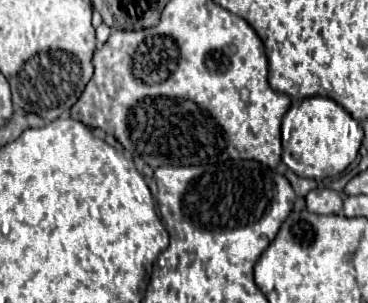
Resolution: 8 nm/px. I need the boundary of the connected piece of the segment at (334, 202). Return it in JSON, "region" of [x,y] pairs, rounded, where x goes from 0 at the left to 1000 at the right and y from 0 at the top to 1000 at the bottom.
{"region":[[[853,624],[832,644],[832,690],[864,710],[918,710],[929,696],[929,657],[902,624]]]}

